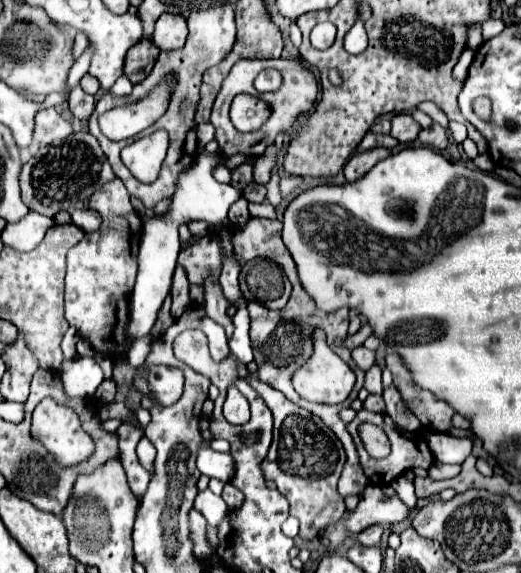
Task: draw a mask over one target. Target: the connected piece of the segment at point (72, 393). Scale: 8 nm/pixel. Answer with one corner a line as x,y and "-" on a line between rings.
79,357
77,361
63,361
61,379
65,395
71,399
91,399
95,389
103,383
103,371
91,357

